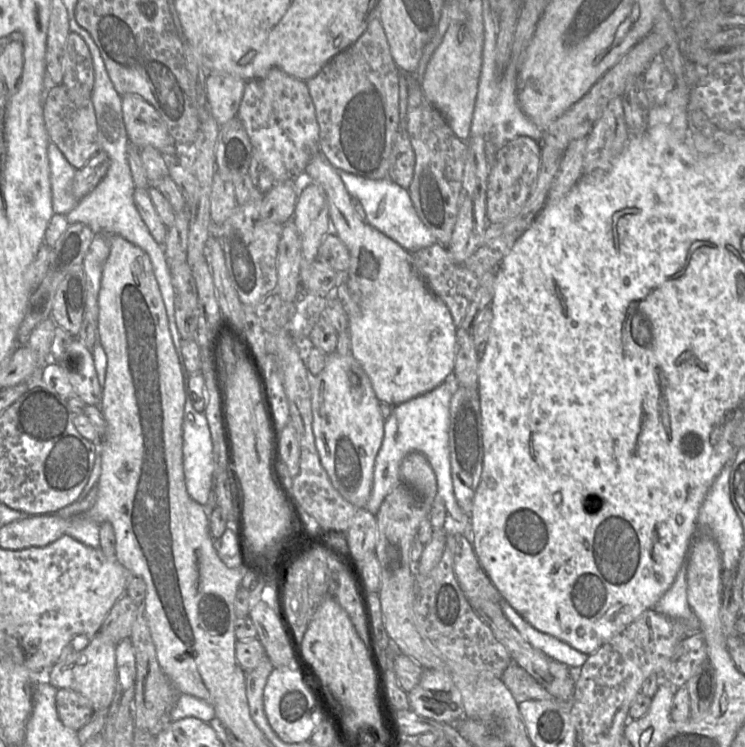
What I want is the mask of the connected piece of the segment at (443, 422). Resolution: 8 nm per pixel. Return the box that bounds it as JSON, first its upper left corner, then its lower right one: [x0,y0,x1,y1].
[365,374,474,546]

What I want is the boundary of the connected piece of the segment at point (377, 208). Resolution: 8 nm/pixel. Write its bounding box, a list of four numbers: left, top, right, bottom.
[336,170,437,252]

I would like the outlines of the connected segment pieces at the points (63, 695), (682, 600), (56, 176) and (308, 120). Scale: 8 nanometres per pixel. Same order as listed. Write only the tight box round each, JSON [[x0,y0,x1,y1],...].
[[56,688,96,731],[652,563,700,637],[47,141,79,216],[236,68,320,193]]

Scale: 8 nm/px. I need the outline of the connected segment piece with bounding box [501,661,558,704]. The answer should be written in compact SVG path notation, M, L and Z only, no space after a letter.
M513 661L503 672L501 680L518 704L529 700L551 700L558 702L530 674Z

